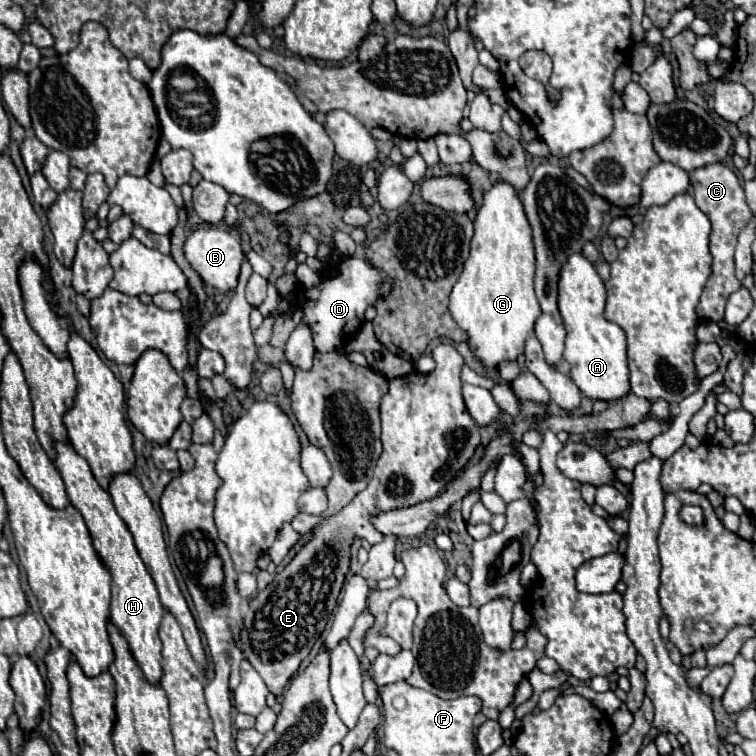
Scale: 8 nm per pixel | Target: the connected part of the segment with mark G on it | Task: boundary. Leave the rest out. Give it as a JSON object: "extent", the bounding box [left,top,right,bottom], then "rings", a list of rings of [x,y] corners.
{"extent":[449,183,541,371],"rings":[[[495,183],[485,193],[483,207],[477,211],[471,255],[449,299],[453,319],[469,335],[467,345],[487,371],[497,371],[501,363],[515,361],[523,353],[525,339],[541,315],[533,291],[533,275],[535,251],[531,225],[521,199],[509,183]]]}

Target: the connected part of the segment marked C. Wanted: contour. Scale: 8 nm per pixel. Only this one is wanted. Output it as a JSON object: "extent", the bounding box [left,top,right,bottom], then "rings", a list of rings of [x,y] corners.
{"extent":[689,163,753,321],"rings":[[[711,163],[711,165],[699,167],[689,173],[689,179],[691,179],[691,195],[695,199],[695,205],[711,221],[709,249],[713,255],[713,271],[709,275],[709,281],[703,289],[703,295],[701,295],[695,311],[697,311],[699,319],[723,321],[723,309],[725,309],[727,297],[741,287],[741,281],[735,277],[735,259],[733,259],[737,235],[751,221],[753,213],[745,201],[745,193],[743,193],[743,187],[739,185],[737,175],[723,163]]]}

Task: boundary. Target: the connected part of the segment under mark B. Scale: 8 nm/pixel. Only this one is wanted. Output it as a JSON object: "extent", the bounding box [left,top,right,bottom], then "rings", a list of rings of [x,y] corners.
{"extent":[183,227,243,293],"rings":[[[209,227],[209,229],[195,229],[187,235],[187,241],[183,245],[185,249],[185,259],[189,265],[201,275],[203,283],[229,293],[237,287],[237,277],[239,277],[239,267],[243,261],[243,251],[239,245],[239,239],[231,235],[229,231],[223,231],[219,227]]]}

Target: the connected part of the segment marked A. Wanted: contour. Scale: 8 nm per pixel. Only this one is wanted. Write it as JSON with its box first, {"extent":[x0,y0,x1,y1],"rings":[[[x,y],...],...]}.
{"extent":[559,253,629,401],"rings":[[[583,253],[569,255],[559,273],[559,311],[567,331],[563,359],[571,365],[571,379],[591,399],[617,401],[629,393],[625,331],[603,317],[607,301],[605,283]]]}

